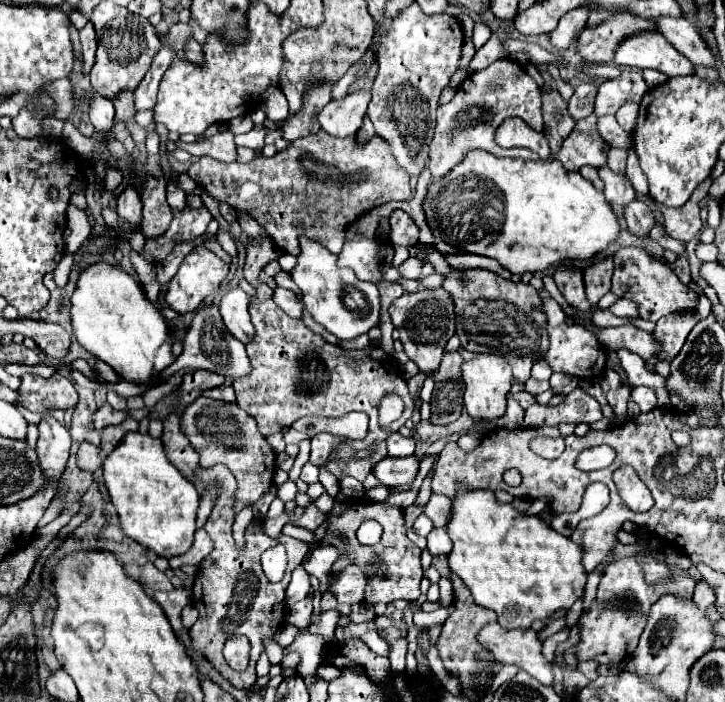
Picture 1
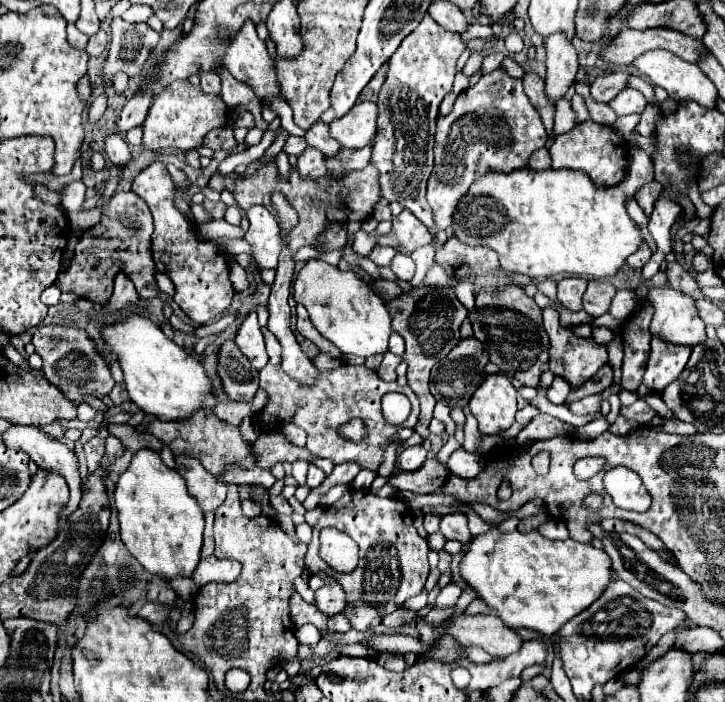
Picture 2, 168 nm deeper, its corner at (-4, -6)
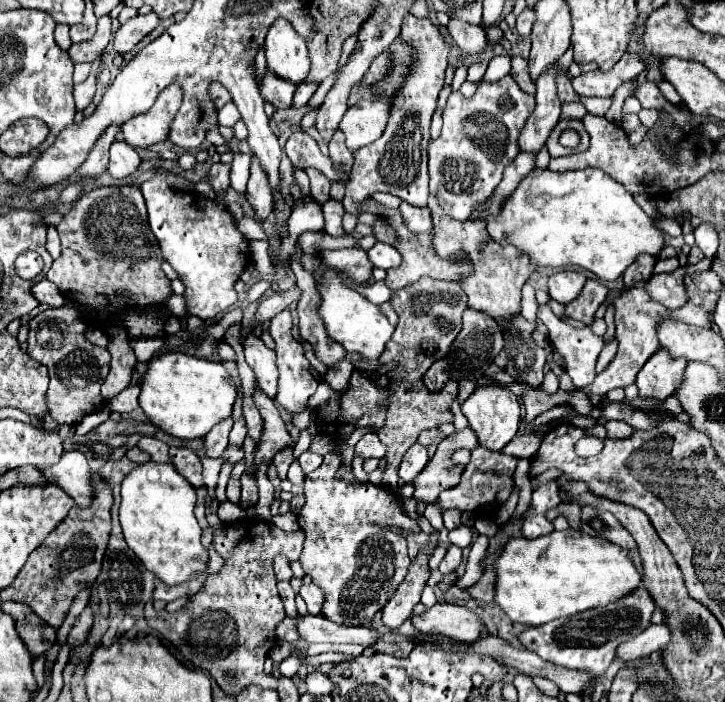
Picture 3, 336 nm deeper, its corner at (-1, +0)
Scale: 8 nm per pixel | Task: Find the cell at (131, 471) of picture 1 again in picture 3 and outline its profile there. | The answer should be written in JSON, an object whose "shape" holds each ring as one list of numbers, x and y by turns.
{"shape":[[171,463,137,465,121,485,119,519,129,549,165,585,181,585,207,571,209,555,201,543,201,527,193,515,195,487]]}

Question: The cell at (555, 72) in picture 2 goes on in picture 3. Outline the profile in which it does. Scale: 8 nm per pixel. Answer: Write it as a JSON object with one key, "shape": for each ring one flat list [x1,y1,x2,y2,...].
{"shape":[[555,65,551,71,543,73,537,79,537,105,531,117,527,119,527,125,523,127,523,133,519,135,519,151,523,153,539,153,545,145,547,137,551,135,553,127,559,121,561,115,561,103,557,97,557,85,555,75,561,71,559,65]]}

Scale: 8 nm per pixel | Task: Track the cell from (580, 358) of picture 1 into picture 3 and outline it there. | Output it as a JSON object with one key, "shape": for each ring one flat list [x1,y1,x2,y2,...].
{"shape":[[541,305,537,317,549,329,549,341,559,351,565,363,565,371,573,379,577,389,585,389,595,379,595,363,603,349,603,339,593,335,589,327,575,329,563,323,547,305]]}

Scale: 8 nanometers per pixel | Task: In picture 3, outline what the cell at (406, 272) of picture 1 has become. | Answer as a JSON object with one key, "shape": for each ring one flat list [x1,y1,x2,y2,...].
{"shape":[[379,241,367,251,367,257,379,269,393,269,393,267,397,267,401,263,399,251,393,245,379,243]]}

